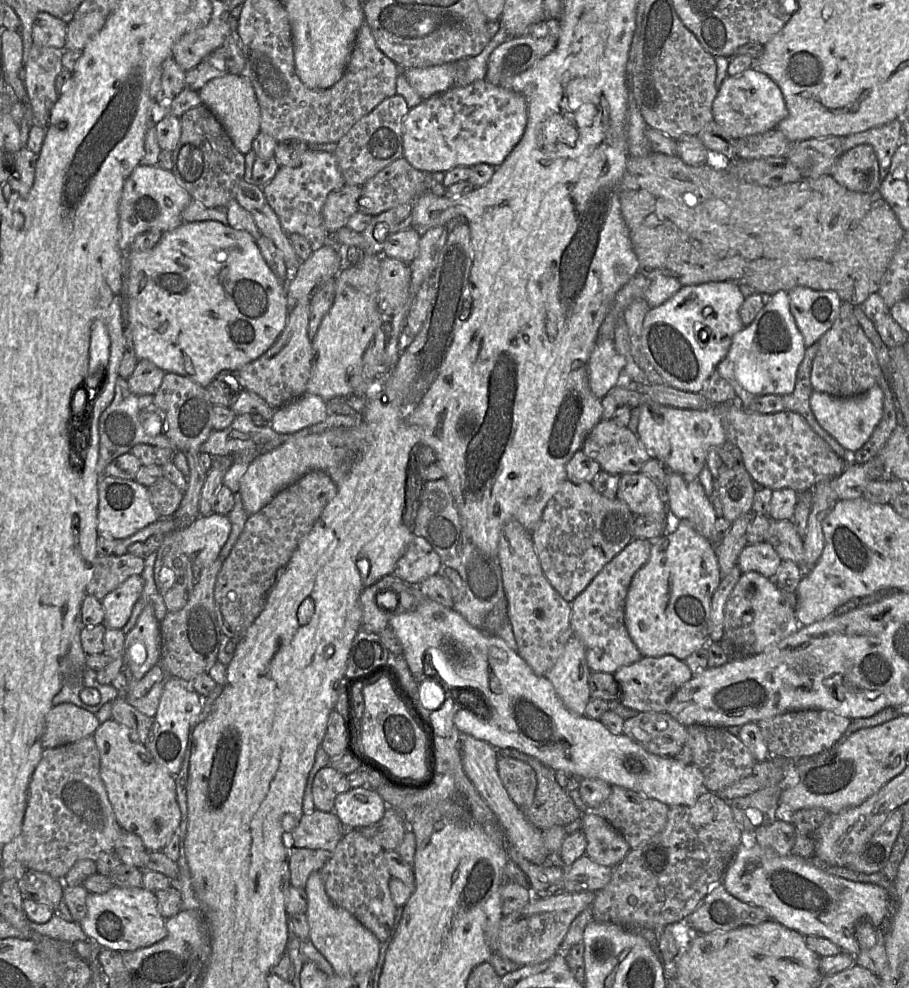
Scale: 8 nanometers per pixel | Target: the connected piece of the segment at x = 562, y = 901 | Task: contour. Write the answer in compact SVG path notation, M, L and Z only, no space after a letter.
M594 892L557 893L543 898L533 897L532 900L519 911L502 917L496 939L496 953L519 964L520 966L542 963L558 953L560 945L573 920L587 907L592 906Z

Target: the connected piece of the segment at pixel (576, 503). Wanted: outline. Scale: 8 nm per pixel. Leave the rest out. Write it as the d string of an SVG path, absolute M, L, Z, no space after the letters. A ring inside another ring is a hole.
M566 479L560 485L532 532L532 540L547 580L565 601L572 603L604 566L634 539L635 517L625 502L618 498L604 497L590 482L573 483Z

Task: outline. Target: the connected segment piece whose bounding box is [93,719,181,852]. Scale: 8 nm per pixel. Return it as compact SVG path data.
M114 719L101 723L93 737L100 756L100 776L119 825L124 831L138 835L149 852L161 851L171 836L177 833L181 820L175 776L155 761L145 744L132 738L128 727Z

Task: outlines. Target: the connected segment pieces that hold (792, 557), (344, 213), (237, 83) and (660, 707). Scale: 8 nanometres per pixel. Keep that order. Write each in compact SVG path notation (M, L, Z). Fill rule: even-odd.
M771 519L766 542L771 544L782 561L792 561L804 570L804 541L792 520Z
M344 185L329 193L322 209L326 228L330 232L345 227L349 218L358 210L362 186Z
M227 73L210 80L199 91L202 105L207 106L223 125L235 147L243 154L252 149L253 141L261 132L261 110L255 90L250 81L242 75Z
M672 655L661 657L643 656L639 661L620 667L613 673L620 687L620 701L630 709L641 712L666 712L668 703L676 691L693 674L685 661Z

